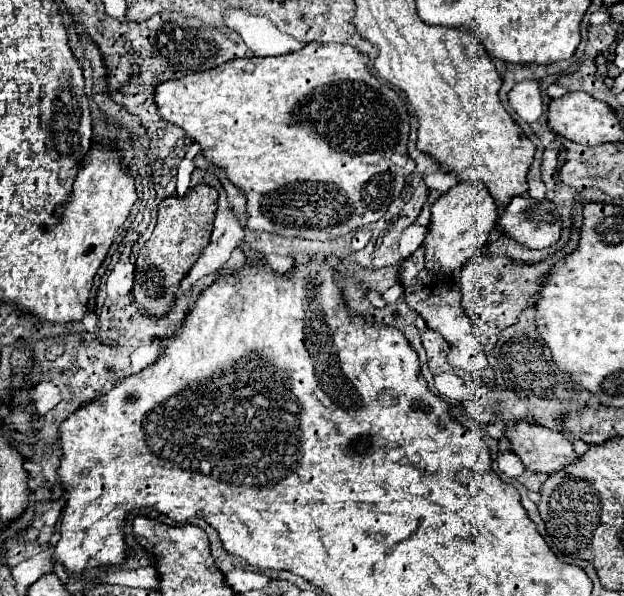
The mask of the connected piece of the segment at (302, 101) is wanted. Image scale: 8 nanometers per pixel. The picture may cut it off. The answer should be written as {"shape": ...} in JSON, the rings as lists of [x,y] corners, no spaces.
{"shape":[[[307,42],[301,50],[271,56],[271,58],[235,58],[233,62],[225,62],[221,66],[215,66],[213,70],[203,70],[197,74],[187,74],[185,78],[167,80],[155,86],[155,104],[157,112],[165,122],[171,122],[187,134],[189,140],[201,146],[201,152],[205,160],[217,168],[223,168],[227,174],[227,180],[239,188],[247,198],[247,228],[249,230],[261,230],[277,236],[297,236],[307,240],[333,240],[339,236],[345,236],[349,232],[359,230],[361,226],[377,222],[387,206],[399,198],[399,192],[403,190],[405,176],[413,172],[415,164],[407,154],[407,136],[409,136],[409,120],[407,104],[405,100],[385,82],[371,76],[367,70],[367,58],[357,52],[353,46],[345,44],[319,44],[319,42]]]}

